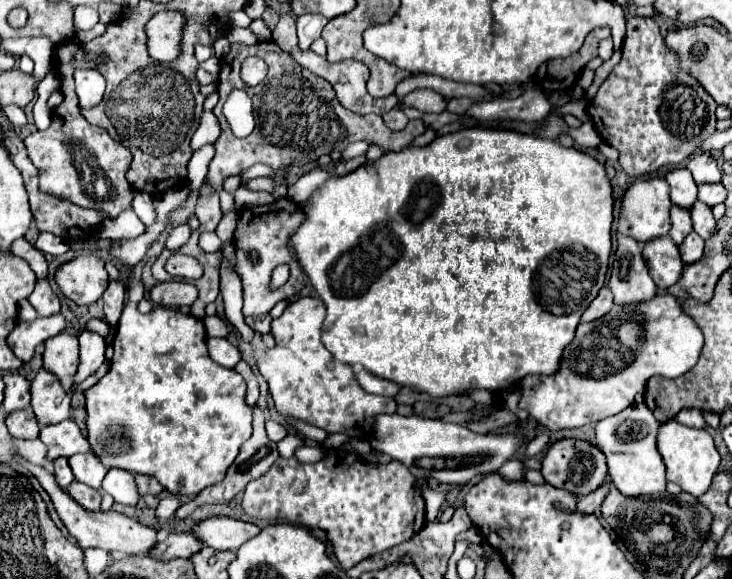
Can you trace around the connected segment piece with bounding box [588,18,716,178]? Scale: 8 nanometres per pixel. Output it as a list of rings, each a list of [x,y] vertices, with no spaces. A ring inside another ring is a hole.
[[[628,18],[626,28],[622,60],[588,104],[588,114],[594,126],[598,116],[602,128],[596,128],[596,132],[602,140],[618,148],[624,172],[638,178],[696,154],[702,142],[716,132],[716,102],[680,70],[676,54],[666,48],[652,18]]]

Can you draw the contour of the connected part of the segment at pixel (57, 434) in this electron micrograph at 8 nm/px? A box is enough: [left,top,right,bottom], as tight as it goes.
[40,420,90,462]

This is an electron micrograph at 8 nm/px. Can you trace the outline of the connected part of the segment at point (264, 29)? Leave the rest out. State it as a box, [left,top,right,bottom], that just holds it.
[250,18,272,40]

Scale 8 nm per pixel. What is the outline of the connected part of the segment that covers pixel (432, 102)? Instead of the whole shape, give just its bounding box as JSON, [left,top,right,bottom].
[400,90,446,112]

